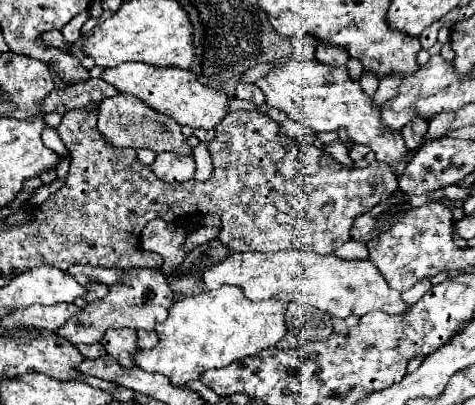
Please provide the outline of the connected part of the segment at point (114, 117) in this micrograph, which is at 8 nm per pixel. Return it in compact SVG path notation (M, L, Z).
M129 94L105 98L99 104L99 130L107 138L107 142L117 148L133 148L133 150L147 148L153 150L155 154L161 152L175 152L183 156L193 154L193 148L187 144L185 136L181 134L181 128L171 118L165 118L165 114L153 114L149 106L137 102L135 98L129 98Z

